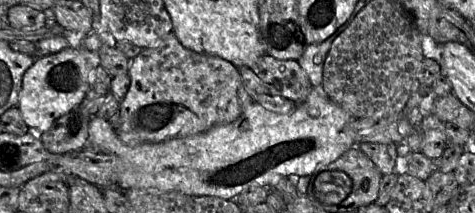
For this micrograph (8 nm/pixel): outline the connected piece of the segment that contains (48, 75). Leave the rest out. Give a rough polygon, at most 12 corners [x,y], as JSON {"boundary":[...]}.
{"boundary":[[71,46],[36,58],[17,105],[43,133],[91,89],[98,52]]}

